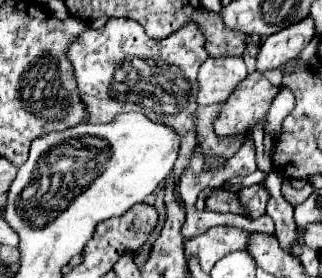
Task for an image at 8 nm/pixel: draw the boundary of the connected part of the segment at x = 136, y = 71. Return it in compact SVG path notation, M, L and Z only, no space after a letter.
M109 18L103 28L77 36L69 44L67 56L75 70L81 102L89 114L87 124L111 122L119 112L141 112L153 122L171 124L181 136L179 158L173 166L173 176L179 178L195 148L197 74L209 56L203 42L205 38L195 24L187 24L163 40L153 40L141 24L129 18Z

